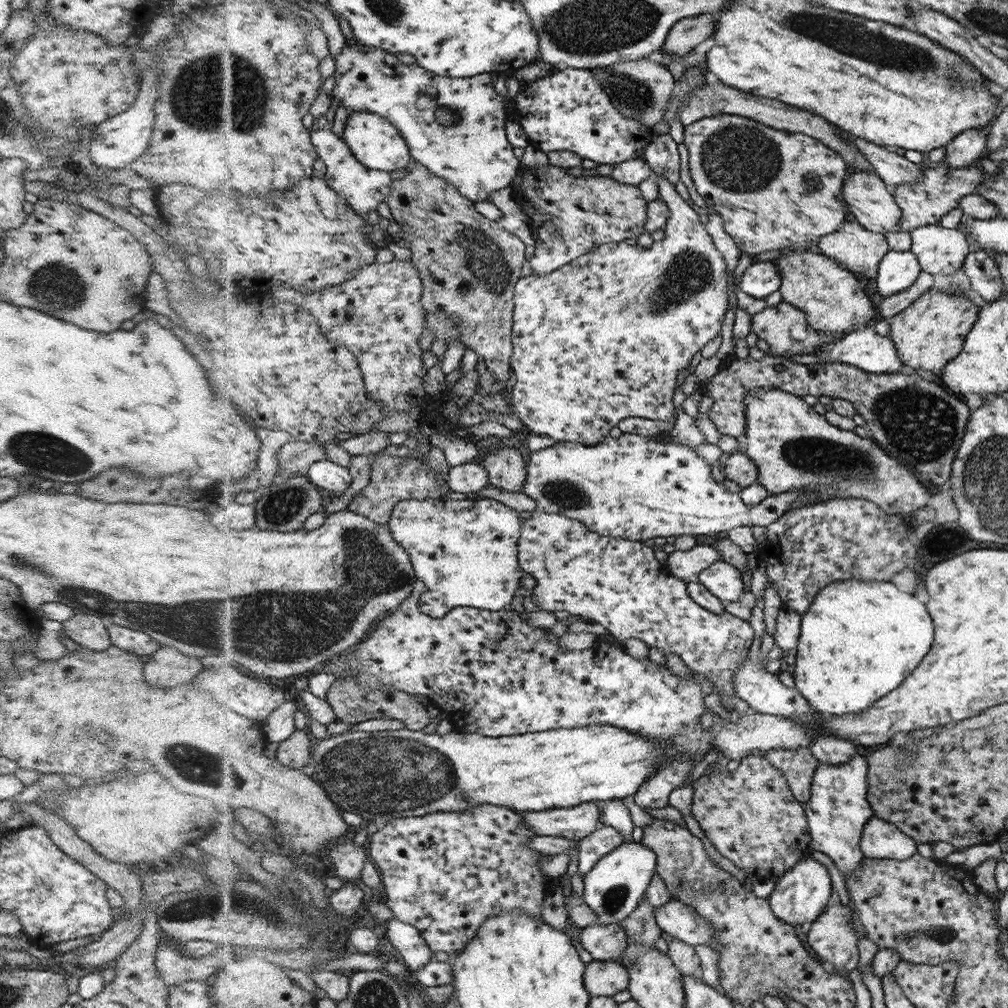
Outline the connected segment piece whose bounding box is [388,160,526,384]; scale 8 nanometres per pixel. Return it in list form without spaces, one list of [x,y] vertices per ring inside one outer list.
[[[412,162],[409,167],[410,171],[406,173],[406,176],[396,182],[396,185],[393,187],[393,195],[389,200],[388,204],[392,210],[392,213],[395,216],[395,220],[400,222],[404,226],[404,232],[400,232],[402,238],[398,240],[404,240],[402,244],[403,248],[410,249],[413,252],[412,261],[420,270],[422,274],[423,281],[425,282],[424,297],[422,297],[422,302],[424,303],[425,308],[429,312],[445,312],[455,319],[457,322],[457,328],[461,330],[461,340],[463,343],[474,350],[479,356],[479,361],[484,362],[488,371],[494,373],[496,382],[505,384],[506,380],[510,378],[510,368],[508,368],[508,362],[510,362],[510,356],[512,354],[512,341],[513,336],[510,336],[510,330],[512,328],[512,310],[514,310],[514,302],[512,302],[512,294],[514,292],[514,284],[517,284],[520,274],[522,274],[522,266],[524,266],[524,244],[514,236],[510,234],[501,227],[497,221],[488,220],[485,216],[482,216],[476,209],[474,203],[465,195],[461,193],[461,190],[449,180],[438,176],[434,171],[430,170],[429,167],[423,165],[422,163]]]

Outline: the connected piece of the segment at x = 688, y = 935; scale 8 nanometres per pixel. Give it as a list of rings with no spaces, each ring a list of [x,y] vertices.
[[[671,900],[662,906],[657,906],[655,919],[657,925],[666,932],[666,934],[690,946],[696,947],[702,944],[712,947],[715,944],[715,928],[712,926],[712,923],[708,919],[705,919],[700,913],[697,913],[694,907],[688,906],[683,902]]]

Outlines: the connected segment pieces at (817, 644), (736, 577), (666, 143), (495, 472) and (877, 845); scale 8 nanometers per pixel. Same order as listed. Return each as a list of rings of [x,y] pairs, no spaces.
[[[838,580],[831,582],[825,586],[821,592],[817,594],[813,604],[807,612],[801,615],[801,631],[797,646],[794,649],[796,662],[793,678],[795,688],[809,702],[812,710],[826,715],[844,715],[850,713],[860,713],[866,708],[870,708],[876,700],[880,700],[882,696],[886,696],[888,692],[892,692],[894,688],[898,688],[910,674],[912,670],[922,662],[922,658],[928,654],[928,650],[932,648],[932,640],[934,640],[934,624],[930,620],[930,614],[926,610],[926,606],[912,594],[904,594],[900,592],[892,582],[858,582],[858,580]]]
[[[722,559],[713,562],[696,579],[725,604],[736,602],[743,595],[744,584],[740,578],[740,570]]]
[[[654,134],[644,150],[644,161],[648,163],[650,170],[673,185],[676,185],[680,178],[680,157],[676,145],[677,142],[670,134]]]
[[[504,444],[482,453],[480,462],[487,470],[489,485],[508,490],[522,491],[527,481],[527,463],[515,447]]]
[[[873,816],[861,834],[860,849],[870,859],[907,860],[917,854],[916,842],[894,823]]]

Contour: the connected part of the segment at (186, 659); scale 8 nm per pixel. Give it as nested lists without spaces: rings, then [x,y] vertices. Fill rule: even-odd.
[[[164,645],[150,655],[149,661],[143,665],[143,675],[152,686],[172,688],[195,679],[204,669],[200,660]]]

